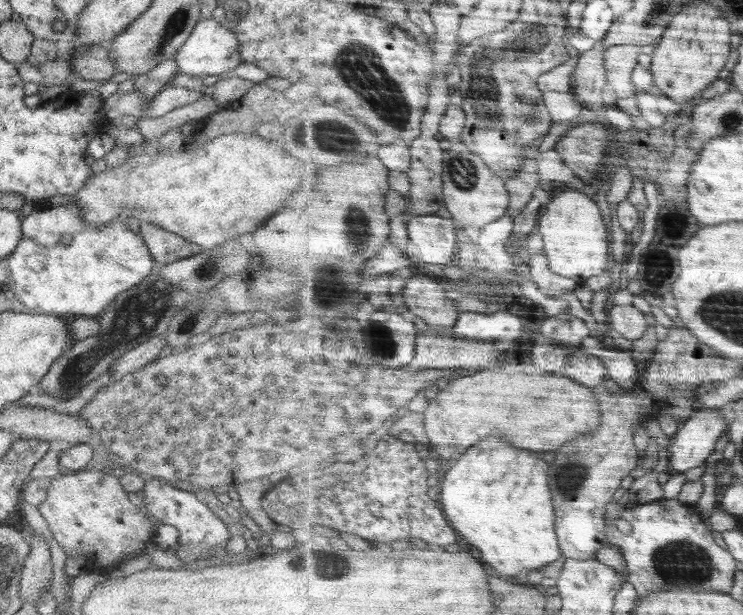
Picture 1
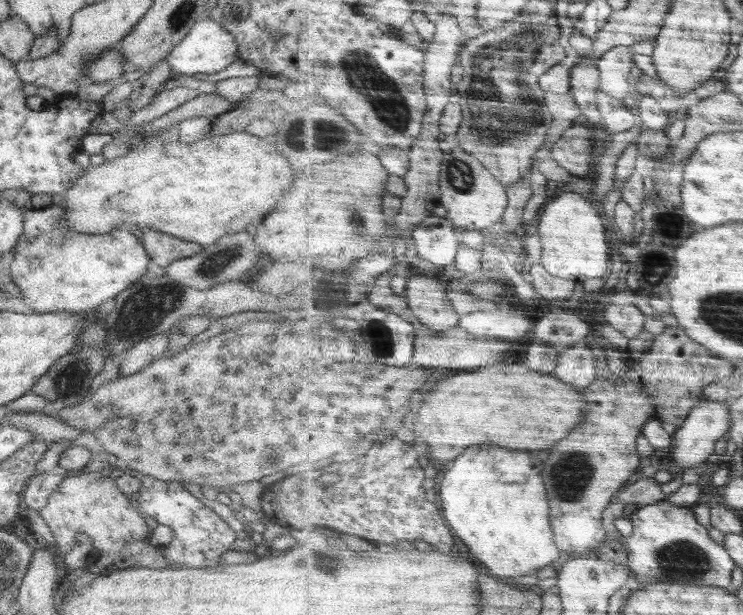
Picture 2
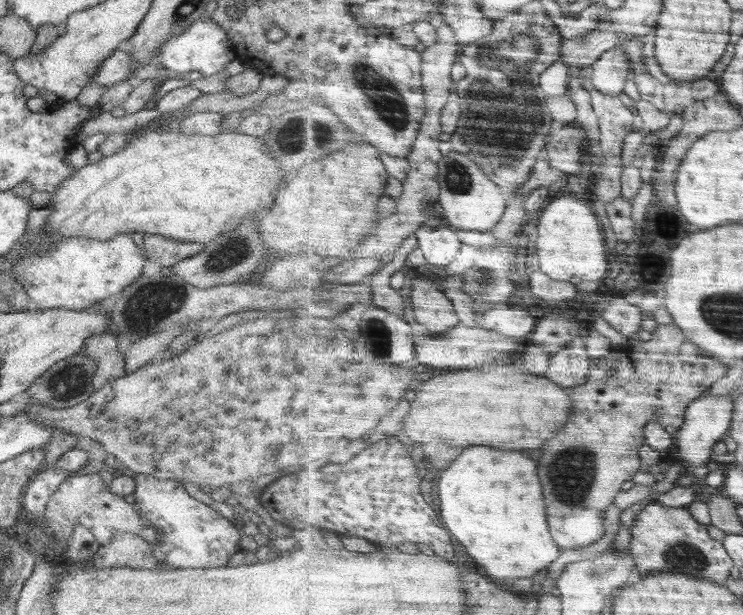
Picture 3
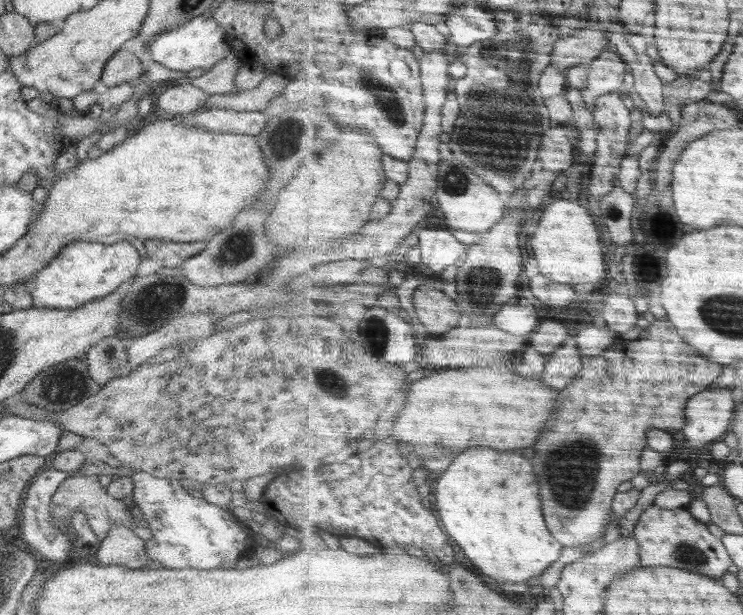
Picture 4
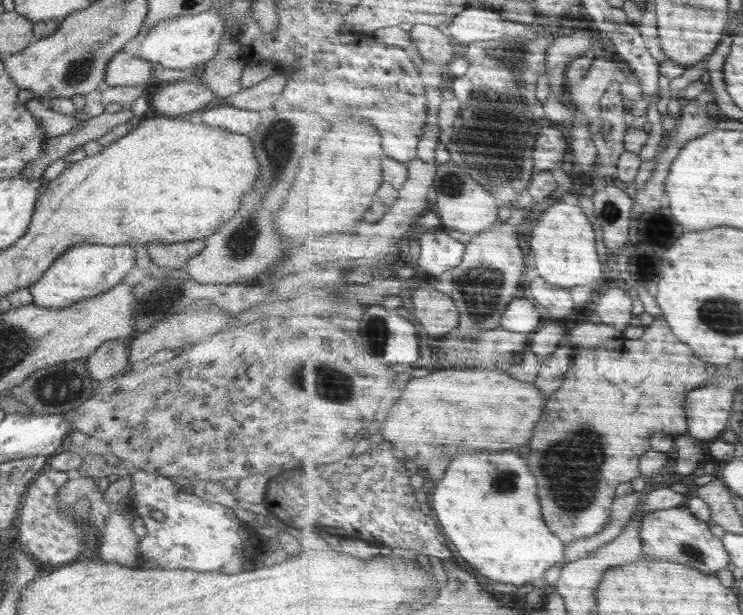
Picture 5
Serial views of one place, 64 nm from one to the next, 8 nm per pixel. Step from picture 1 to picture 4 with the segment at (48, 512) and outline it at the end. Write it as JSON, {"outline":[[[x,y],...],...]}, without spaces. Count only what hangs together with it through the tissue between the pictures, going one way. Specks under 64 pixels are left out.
{"outline":[[[80,473],[70,475],[60,483],[58,490],[52,495],[50,512],[60,528],[73,531],[71,517],[78,510],[86,516],[90,528],[92,528],[100,541],[107,536],[113,524],[121,524],[132,529],[137,521],[130,512],[130,508],[125,503],[122,503],[121,499],[112,498],[107,493],[106,488],[100,485],[98,475],[84,476]]]}

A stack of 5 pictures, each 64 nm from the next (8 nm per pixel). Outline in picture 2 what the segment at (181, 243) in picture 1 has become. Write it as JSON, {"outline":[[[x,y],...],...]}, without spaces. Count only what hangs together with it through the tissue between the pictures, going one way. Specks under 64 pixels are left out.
{"outline":[[[146,226],[142,228],[141,232],[143,232],[141,243],[149,256],[149,260],[161,267],[168,266],[175,260],[194,256],[204,248],[201,244],[188,242],[171,234],[150,230]]]}

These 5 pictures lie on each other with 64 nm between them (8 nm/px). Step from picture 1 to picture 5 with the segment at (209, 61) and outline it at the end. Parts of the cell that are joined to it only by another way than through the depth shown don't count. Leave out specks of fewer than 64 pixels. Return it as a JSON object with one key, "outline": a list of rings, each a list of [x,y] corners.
{"outline":[[[215,3],[204,12],[175,16],[154,25],[154,28],[144,32],[144,39],[140,44],[140,58],[172,70],[186,70],[204,65],[217,55],[225,33],[219,5],[220,3]]]}

